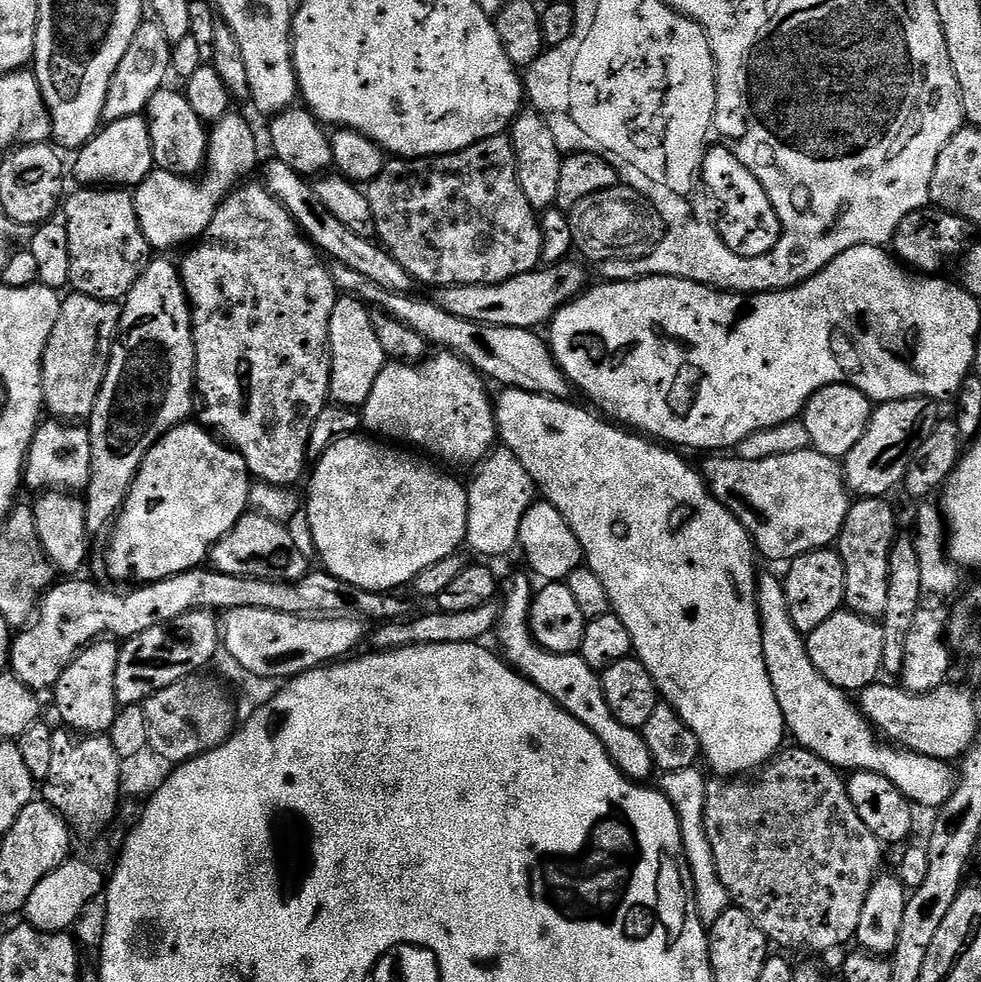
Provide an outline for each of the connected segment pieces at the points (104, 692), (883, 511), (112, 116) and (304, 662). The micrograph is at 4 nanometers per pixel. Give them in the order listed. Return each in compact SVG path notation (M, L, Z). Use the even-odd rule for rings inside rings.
M111 638L89 644L65 668L54 689L56 708L60 711L61 725L81 734L111 733L118 711L116 702L116 671L121 645Z
M879 496L857 499L849 507L846 522L840 531L838 551L846 574L844 608L857 612L859 616L883 618L886 614L886 597L890 591L888 567L892 546L898 535L896 512L888 502Z
M141 22L134 34L134 42L130 42L130 50L126 50L126 58L122 58L122 62L118 62L118 70L114 70L114 78L106 94L105 121L139 116L147 109L150 98L165 87L164 79L172 72L173 47L173 41L166 38L160 24Z
M249 608L226 612L222 616L223 651L228 651L244 667L245 673L277 681L281 678L301 676L312 668L327 666L351 657L363 640L365 643L365 621L354 618L295 616L278 614L274 610Z

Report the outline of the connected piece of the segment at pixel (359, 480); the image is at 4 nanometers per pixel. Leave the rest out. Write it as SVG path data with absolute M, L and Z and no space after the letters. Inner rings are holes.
M364 434L354 436L344 436L338 442L334 442L334 446L330 446L330 450L326 450L323 456L315 461L316 469L311 469L310 480L312 476L312 485L308 488L308 496L306 492L306 511L308 521L310 522L310 530L314 534L314 546L316 547L316 556L321 560L323 567L332 576L336 576L342 582L350 582L350 586L358 586L362 590L370 590L371 592L392 592L400 590L403 584L411 585L415 581L418 574L422 574L422 570L426 570L426 566L434 566L434 562L442 562L442 558L447 556L455 556L461 551L460 546L465 543L467 534L467 504L468 490L462 483L459 484L452 476L447 476L439 467L431 468L428 464L423 464L419 460L419 455L411 456L408 452L399 452L399 447L389 446L387 443L381 442L376 438L369 438Z

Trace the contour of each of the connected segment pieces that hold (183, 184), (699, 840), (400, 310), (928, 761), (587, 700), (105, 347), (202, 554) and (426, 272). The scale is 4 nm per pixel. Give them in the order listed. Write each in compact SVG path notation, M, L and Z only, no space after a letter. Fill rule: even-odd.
M229 114L211 125L208 133L208 159L199 179L159 170L151 171L134 188L138 222L142 234L148 240L149 249L183 249L199 240L210 226L225 196L251 177L248 175L255 170L259 156L255 130L242 117Z
M695 767L663 773L660 778L662 779L660 790L667 796L670 806L674 806L674 814L678 814L678 826L682 830L686 872L690 877L691 891L694 893L696 913L698 918L701 918L704 916L704 900L716 900L716 908L722 908L724 911L730 907L730 901L728 892L718 878L718 870L714 866L714 854L710 850L710 842L706 838L704 802L707 779L699 772L700 770Z
M333 263L330 271L333 282L343 295L355 296L369 306L377 304L380 307L377 309L383 310L399 324L417 332L429 346L461 356L471 368L476 369L493 385L496 383L504 388L517 388L530 394L551 396L553 400L568 400L570 394L573 395L574 389L565 378L564 372L556 365L552 349L548 347L545 337L533 329L470 322L466 318L446 314L446 310L442 310L436 303L429 299L419 300L416 294L382 290L382 286L370 282L370 278L358 274L358 270L350 270L350 266Z
M761 575L756 582L756 606L760 609L760 629L762 630L762 654L766 662L766 670L770 674L770 686L774 686L774 698L778 698L778 706L784 715L784 727L790 733L799 747L818 754L826 762L830 762L838 770L854 772L873 772L886 778L913 805L921 804L924 808L939 810L950 798L955 788L957 777L951 763L934 758L919 756L916 752L909 752L899 746L885 742L878 735L875 728L868 723L864 713L854 703L849 693L843 692L838 686L826 682L818 670L814 670L814 662L810 662L810 654L806 643L805 633L799 632L790 618L790 610L786 602L784 586L779 575Z
M522 574L510 577L502 584L500 616L497 620L496 635L502 646L501 653L505 661L532 684L538 686L551 697L556 704L567 710L576 721L582 722L602 742L607 756L625 777L636 783L645 783L656 767L646 746L644 735L635 728L618 722L613 711L602 694L599 673L589 666L579 653L546 652L532 637L529 626L529 610L532 604L534 588ZM504 596L504 600L503 600Z
M68 294L63 297L58 314L58 322L54 322L54 330L46 342L44 351L44 408L55 419L65 422L84 422L89 419L98 402L98 394L102 390L102 382L108 373L108 363L112 357L112 347L116 345L116 333L120 330L119 303L111 300L99 300L79 294Z
M185 422L179 424L176 428L170 429L146 454L146 458L134 478L132 489L128 492L128 497L124 499L124 505L120 508L120 515L116 517L114 527L107 537L107 539L109 538L108 572L116 580L132 580L128 582L135 582L137 585L152 584L155 580L165 580L174 574L182 574L191 568L201 567L209 559L214 545L240 521L245 512L249 511L248 490L250 487L250 473L246 462L241 458L239 452L233 450L231 447L225 446L219 439L216 441L211 436L213 433L207 427L205 427L206 429L199 428L198 425L192 423Z
M507 135L491 136L470 145L469 148L448 152L444 156L420 156L416 160L389 159L379 174L367 181L366 195L370 202L372 221L376 223L375 239L396 259L398 266L402 266L402 270L409 272L417 285L429 284L429 289L435 290L475 284L501 284L518 274L535 272L541 267L540 255L544 234L540 230L537 209L532 208L530 202L526 202L526 194L522 194L522 186L516 173L516 151Z

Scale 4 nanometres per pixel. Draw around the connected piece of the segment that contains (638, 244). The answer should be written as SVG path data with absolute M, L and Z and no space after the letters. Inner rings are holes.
M617 186L605 192L590 194L590 198L582 198L582 202L568 212L568 221L570 234L574 234L572 247L585 256L585 261L640 260L650 255L666 235L664 220L656 213L655 207L641 193L627 186Z

